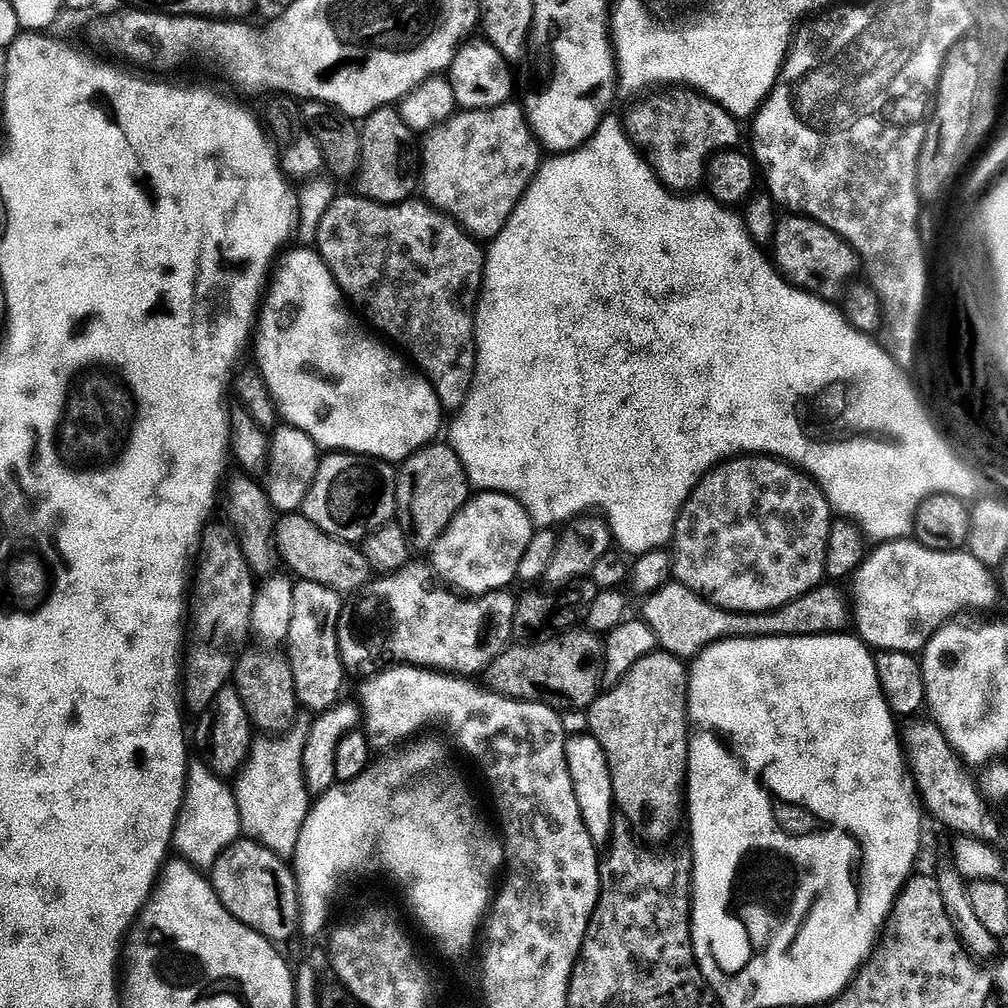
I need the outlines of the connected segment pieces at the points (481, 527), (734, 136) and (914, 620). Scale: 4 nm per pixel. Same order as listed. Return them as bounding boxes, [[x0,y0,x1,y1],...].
[[430,492,533,597],[626,90,741,194],[850,538,998,654]]

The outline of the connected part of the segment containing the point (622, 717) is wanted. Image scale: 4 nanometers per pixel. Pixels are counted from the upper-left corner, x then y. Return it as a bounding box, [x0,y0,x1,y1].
[590,650,690,836]

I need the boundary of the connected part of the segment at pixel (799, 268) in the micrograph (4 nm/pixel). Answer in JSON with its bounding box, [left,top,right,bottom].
[774,214,862,302]

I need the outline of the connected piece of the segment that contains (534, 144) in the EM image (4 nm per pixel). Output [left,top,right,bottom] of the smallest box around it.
[422,102,542,238]

